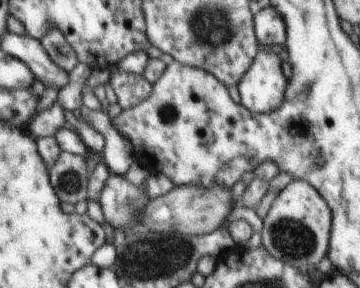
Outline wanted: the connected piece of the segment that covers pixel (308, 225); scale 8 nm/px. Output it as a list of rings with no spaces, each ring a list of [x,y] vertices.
[[[293,180],[289,182],[278,197],[272,201],[272,206],[264,217],[262,247],[272,257],[288,263],[302,272],[314,269],[322,258],[327,256],[330,231],[332,226],[332,211],[328,203],[320,197],[320,193],[308,185],[306,181]]]

